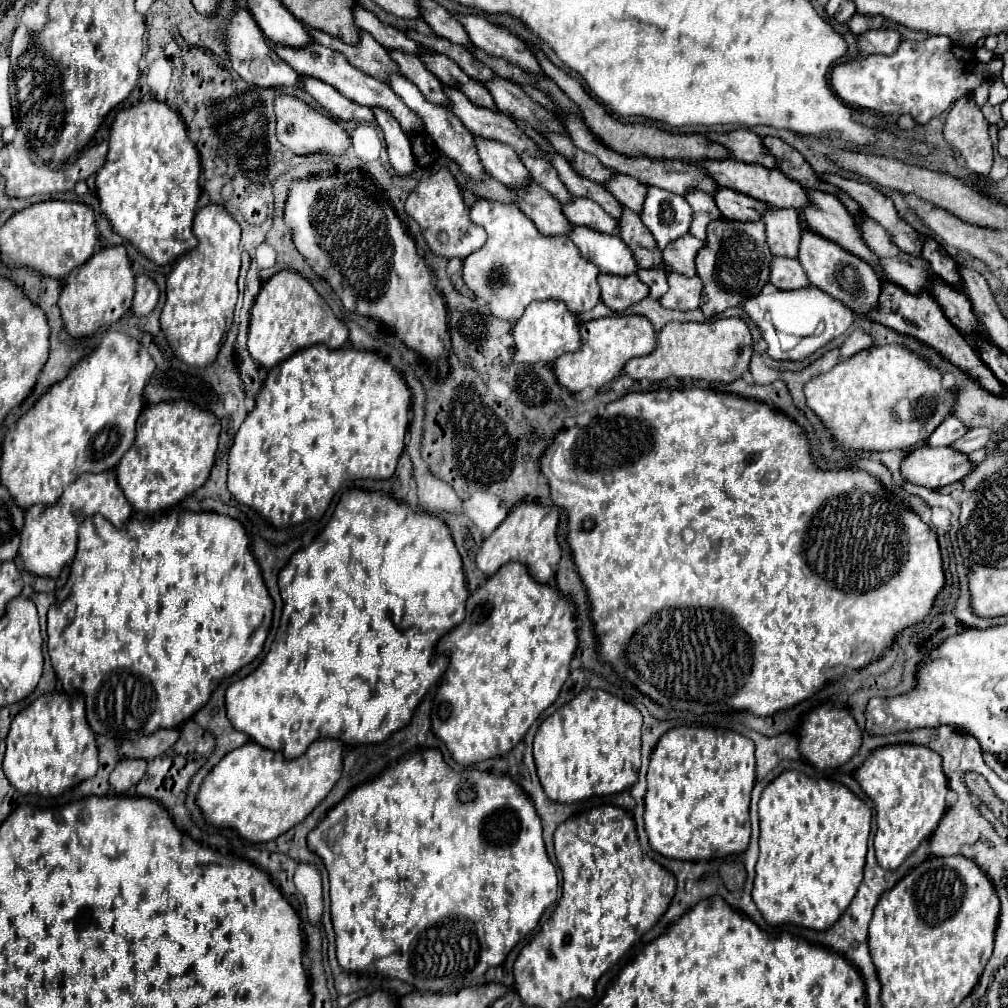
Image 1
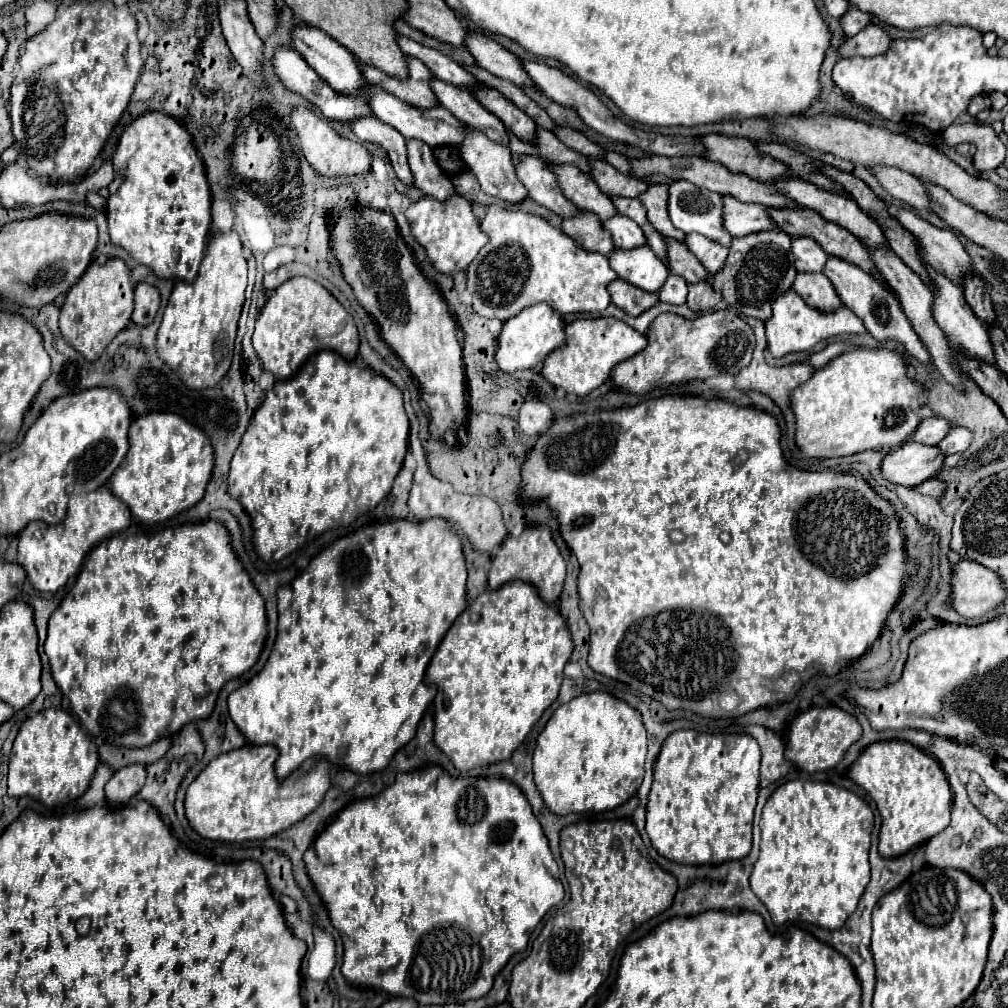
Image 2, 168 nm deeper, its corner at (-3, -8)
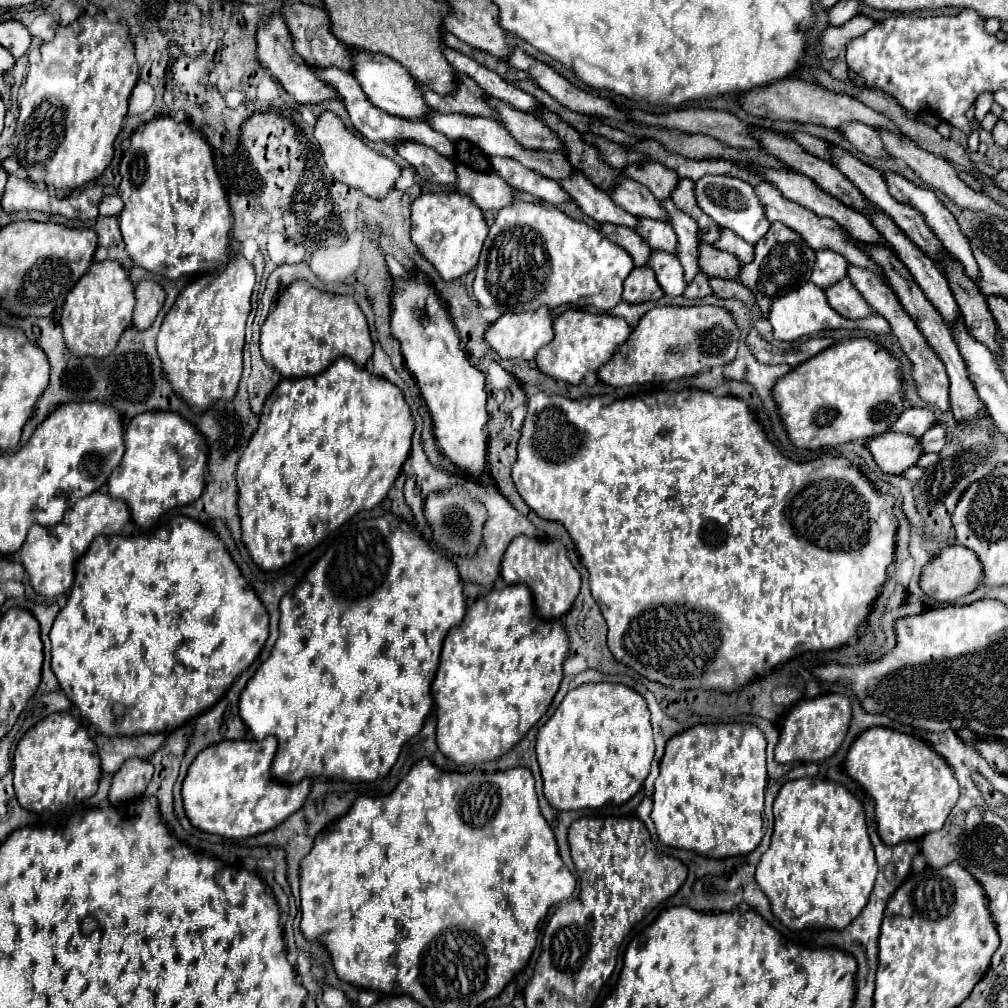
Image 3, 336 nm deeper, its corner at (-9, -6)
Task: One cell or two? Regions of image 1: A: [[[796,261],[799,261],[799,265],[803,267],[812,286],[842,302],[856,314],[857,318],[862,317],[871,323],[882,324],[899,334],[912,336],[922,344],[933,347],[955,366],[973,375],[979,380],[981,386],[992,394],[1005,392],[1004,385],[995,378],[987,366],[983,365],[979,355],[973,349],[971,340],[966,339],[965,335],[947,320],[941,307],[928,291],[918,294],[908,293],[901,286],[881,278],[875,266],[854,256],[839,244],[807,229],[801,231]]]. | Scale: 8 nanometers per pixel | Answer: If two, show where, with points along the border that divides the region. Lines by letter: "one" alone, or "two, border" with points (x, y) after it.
A: two, border (881, 278), (876, 303), (862, 317)

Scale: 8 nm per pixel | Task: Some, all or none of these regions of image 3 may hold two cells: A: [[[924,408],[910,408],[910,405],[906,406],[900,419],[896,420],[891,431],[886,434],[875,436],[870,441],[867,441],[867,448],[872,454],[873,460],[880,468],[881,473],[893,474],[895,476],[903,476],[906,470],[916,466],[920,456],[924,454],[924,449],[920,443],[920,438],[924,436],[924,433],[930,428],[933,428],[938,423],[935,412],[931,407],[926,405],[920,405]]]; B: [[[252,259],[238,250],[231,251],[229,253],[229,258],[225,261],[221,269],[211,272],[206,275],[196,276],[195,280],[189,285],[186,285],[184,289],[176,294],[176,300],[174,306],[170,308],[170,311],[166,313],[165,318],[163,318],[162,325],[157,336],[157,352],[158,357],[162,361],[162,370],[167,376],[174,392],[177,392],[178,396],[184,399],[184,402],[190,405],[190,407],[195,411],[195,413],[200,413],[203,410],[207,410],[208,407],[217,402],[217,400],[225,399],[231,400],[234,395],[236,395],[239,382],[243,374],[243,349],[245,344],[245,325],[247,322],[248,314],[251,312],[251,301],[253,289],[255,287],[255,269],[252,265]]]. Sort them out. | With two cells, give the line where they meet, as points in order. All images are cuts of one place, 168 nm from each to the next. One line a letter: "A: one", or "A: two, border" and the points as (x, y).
A: two, border (891, 431), (908, 433), (918, 439)
B: one

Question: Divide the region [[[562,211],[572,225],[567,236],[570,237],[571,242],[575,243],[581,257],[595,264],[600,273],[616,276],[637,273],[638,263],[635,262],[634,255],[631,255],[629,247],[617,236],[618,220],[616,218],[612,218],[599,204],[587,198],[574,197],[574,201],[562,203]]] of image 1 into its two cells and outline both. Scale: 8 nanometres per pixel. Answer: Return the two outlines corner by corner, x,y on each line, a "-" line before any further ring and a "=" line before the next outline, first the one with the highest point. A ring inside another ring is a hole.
574,197
574,201
562,203
562,211
570,224
584,226
604,232
609,235
618,235
618,220
612,218
599,204
587,198
=
575,225
567,236
575,243
581,257
595,264
600,273
616,276
637,273
638,263
634,255
618,236

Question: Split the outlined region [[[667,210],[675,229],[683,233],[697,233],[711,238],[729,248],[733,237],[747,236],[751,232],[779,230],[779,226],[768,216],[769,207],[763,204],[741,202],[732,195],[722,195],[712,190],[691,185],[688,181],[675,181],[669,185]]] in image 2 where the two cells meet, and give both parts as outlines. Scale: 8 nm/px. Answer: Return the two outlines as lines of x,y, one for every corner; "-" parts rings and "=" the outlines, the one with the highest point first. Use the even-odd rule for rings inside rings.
675,181
669,185
667,210
670,221
675,229
683,230
683,233
697,233
729,248
733,237
723,227
724,197
725,195
715,193
712,190
691,185
688,181
=
732,195
723,199
723,227
732,237
747,236
751,232
779,230
768,216
769,207
763,204
741,202

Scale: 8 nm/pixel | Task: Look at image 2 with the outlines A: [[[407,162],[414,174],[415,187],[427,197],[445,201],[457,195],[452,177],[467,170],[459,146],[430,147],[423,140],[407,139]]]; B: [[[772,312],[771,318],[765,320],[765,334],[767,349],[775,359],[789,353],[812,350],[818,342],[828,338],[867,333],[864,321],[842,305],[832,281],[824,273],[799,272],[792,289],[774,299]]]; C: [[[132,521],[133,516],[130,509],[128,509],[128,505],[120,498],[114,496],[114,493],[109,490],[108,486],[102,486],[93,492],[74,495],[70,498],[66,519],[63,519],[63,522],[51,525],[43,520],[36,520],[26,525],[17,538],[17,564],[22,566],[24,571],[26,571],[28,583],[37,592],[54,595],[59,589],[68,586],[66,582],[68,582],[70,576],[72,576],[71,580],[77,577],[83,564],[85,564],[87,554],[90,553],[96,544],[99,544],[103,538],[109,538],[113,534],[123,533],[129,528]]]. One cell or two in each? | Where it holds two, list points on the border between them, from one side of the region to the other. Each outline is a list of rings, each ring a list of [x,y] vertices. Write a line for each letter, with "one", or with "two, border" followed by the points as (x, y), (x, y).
A: two, border (432, 148), (434, 158), (439, 166), (448, 175), (452, 176)
B: two, border (792, 289), (812, 307), (820, 311), (830, 312), (842, 306)
C: one

